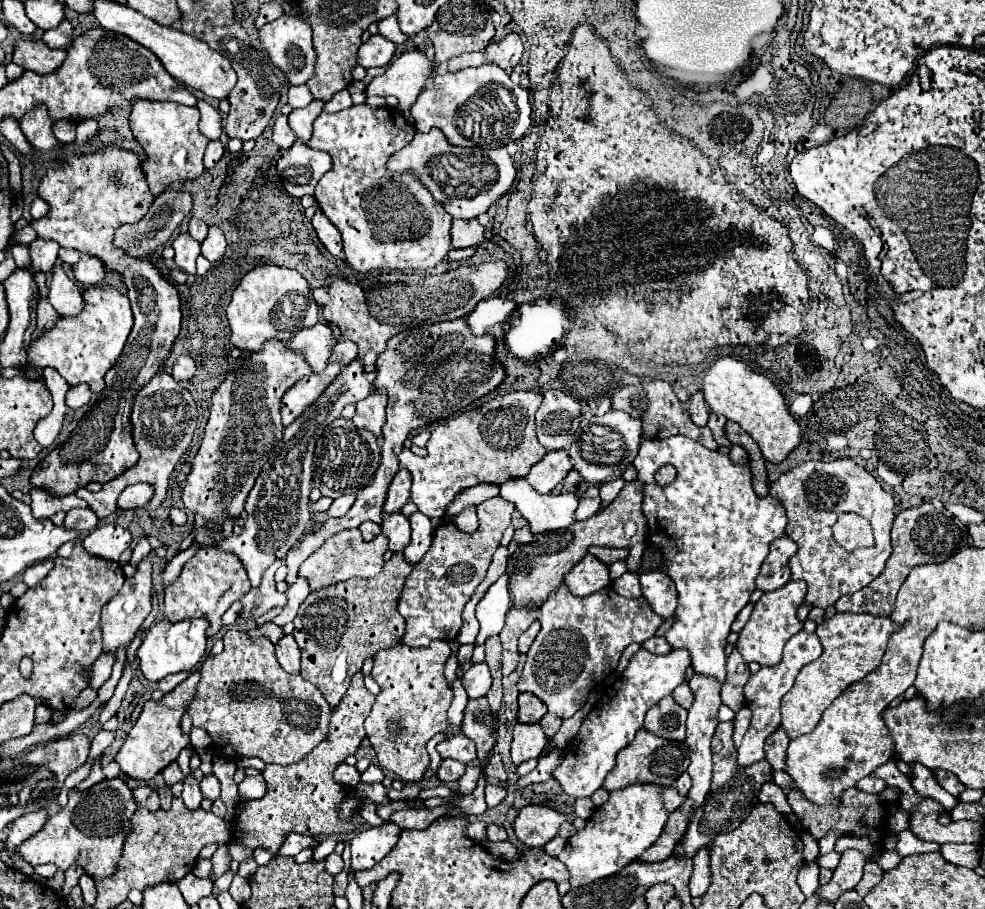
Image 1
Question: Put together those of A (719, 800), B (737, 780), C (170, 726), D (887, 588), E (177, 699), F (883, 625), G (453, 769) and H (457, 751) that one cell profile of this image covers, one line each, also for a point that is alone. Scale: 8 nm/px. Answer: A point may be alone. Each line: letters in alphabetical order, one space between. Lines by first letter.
A B
C E
D
F
G
H

